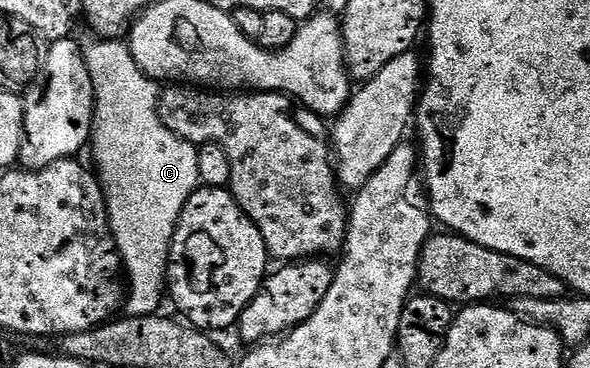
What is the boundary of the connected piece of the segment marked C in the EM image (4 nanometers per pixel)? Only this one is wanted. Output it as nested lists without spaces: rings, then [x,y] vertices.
[[[89,36],[81,42],[81,55],[85,57],[87,72],[91,76],[91,84],[95,101],[93,103],[93,137],[91,139],[91,151],[93,150],[93,162],[95,173],[100,181],[101,189],[105,192],[105,207],[109,210],[109,228],[113,232],[113,239],[117,241],[117,253],[121,255],[124,273],[127,275],[127,297],[123,302],[124,313],[131,317],[147,317],[156,315],[162,308],[161,301],[167,298],[167,275],[169,273],[169,246],[173,243],[173,234],[177,230],[177,221],[183,212],[190,196],[199,189],[201,177],[199,176],[199,156],[197,155],[197,146],[189,142],[186,138],[180,136],[171,128],[167,128],[160,119],[157,111],[157,101],[159,95],[159,86],[152,78],[148,78],[135,64],[133,54],[128,45],[121,40],[110,40]]]

